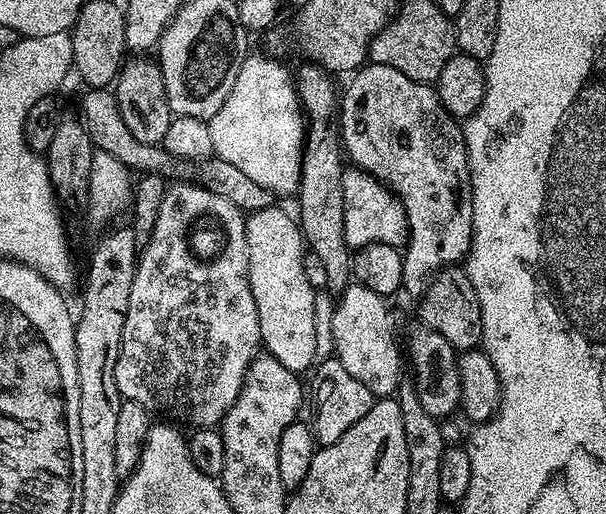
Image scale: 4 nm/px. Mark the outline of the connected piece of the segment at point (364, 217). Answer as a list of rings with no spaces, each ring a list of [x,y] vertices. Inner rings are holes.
[[[349,166],[341,174],[343,192],[343,234],[350,250],[365,248],[368,244],[386,244],[392,248],[404,249],[409,243],[409,223],[403,206],[385,185],[373,176],[368,176],[362,168]]]

